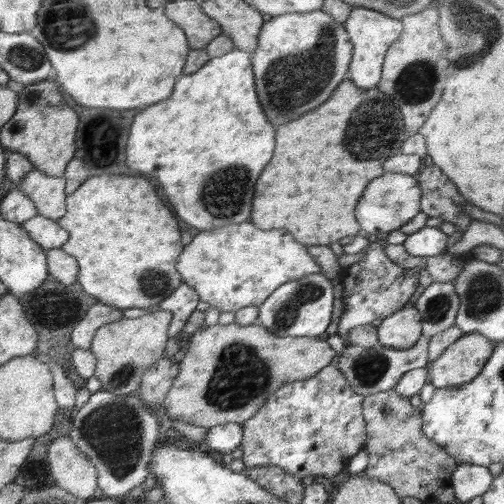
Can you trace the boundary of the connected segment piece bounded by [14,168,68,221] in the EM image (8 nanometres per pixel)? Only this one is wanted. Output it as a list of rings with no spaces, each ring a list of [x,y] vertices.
[[[34,168],[18,184],[14,184],[14,188],[25,192],[30,200],[34,201],[38,215],[57,221],[68,210],[68,206],[65,204],[65,200],[68,198],[66,185],[64,176],[50,176],[40,169]]]

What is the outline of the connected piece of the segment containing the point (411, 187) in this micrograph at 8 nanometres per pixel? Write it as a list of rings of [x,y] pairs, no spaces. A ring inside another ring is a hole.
[[[386,172],[366,192],[366,200],[358,204],[358,220],[362,220],[362,230],[368,234],[384,236],[392,230],[404,227],[406,223],[421,213],[421,199],[424,193],[412,176],[401,172]]]

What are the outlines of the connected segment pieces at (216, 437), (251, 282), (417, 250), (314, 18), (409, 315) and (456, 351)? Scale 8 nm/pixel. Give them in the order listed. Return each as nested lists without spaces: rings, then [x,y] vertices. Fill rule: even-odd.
[[[242,422],[217,424],[208,429],[205,439],[201,442],[203,450],[214,451],[219,455],[231,453],[242,442]]]
[[[244,222],[240,226],[232,224],[226,228],[215,228],[212,232],[210,230],[200,231],[198,236],[194,236],[192,241],[186,245],[186,252],[182,252],[182,258],[178,260],[177,271],[181,273],[186,284],[195,288],[202,302],[221,311],[236,312],[250,305],[259,307],[284,283],[321,272],[321,265],[309,255],[306,248],[308,246],[296,242],[290,236],[290,232],[282,228],[280,230],[260,230],[252,222]]]
[[[428,227],[409,234],[403,242],[404,248],[412,256],[436,256],[446,251],[448,235],[443,233],[438,227]]]
[[[322,9],[268,18],[252,56],[256,92],[268,122],[286,124],[326,102],[344,82],[352,54],[344,25]]]
[[[407,304],[389,317],[383,318],[377,326],[379,344],[395,349],[412,347],[422,334],[424,319],[412,304]]]
[[[480,333],[463,334],[428,365],[428,382],[436,389],[459,387],[476,378],[496,342]]]

